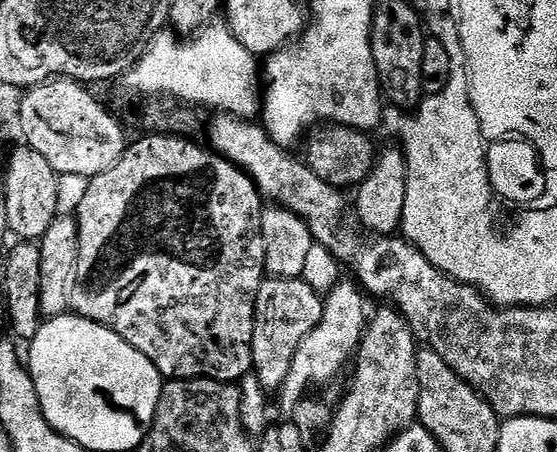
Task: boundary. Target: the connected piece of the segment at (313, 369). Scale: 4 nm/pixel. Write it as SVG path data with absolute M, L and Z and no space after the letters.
M340 280L336 289L326 294L321 323L317 323L317 327L313 327L313 331L305 335L301 347L297 347L297 355L293 355L289 375L277 393L280 407L285 412L292 413L295 416L292 417L294 424L307 431L314 425L322 426L328 420L329 409L327 413L325 406L303 401L303 396L318 385L329 384L346 365L348 368L349 362L356 356L359 342L363 340L363 330L369 320L369 309L363 306L364 290L354 280L351 281Z

